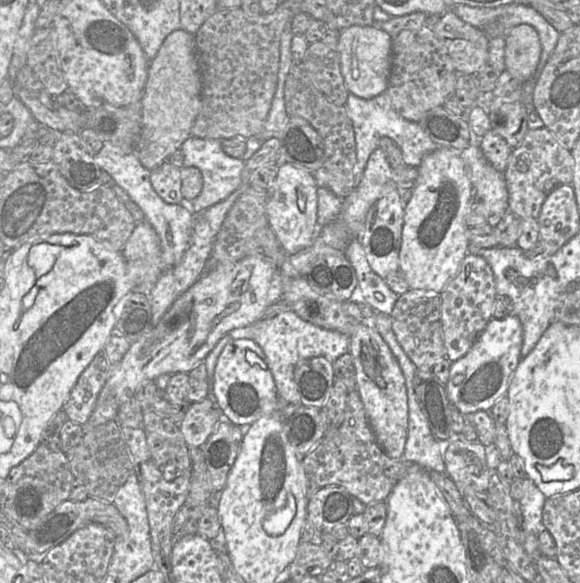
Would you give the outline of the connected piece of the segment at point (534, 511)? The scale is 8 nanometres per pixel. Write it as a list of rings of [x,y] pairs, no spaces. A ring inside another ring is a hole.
[[[528,477],[523,480],[523,497],[517,502],[520,528],[536,535],[545,529],[542,523],[542,512],[546,499],[533,480]]]

